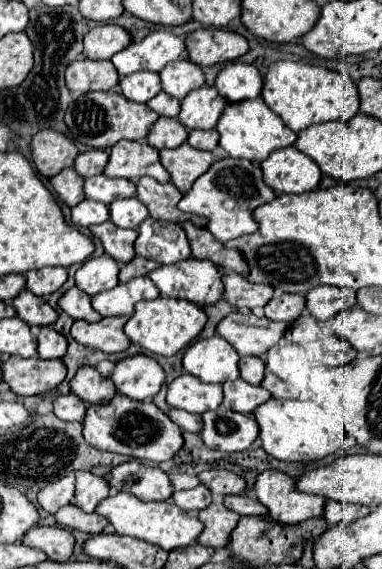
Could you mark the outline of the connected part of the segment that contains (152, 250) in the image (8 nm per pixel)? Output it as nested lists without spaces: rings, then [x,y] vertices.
[[[151,217],[139,227],[135,251],[137,255],[149,257],[163,265],[191,257],[189,241],[185,237],[183,227],[171,221],[157,221]]]

